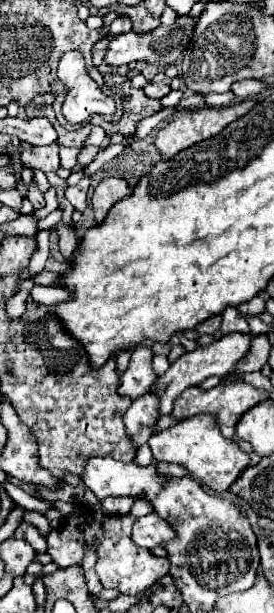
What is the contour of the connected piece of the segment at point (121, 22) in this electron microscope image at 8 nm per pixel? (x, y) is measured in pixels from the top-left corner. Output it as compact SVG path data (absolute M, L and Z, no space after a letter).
M117 17L111 25L109 25L109 37L111 35L121 35L121 33L129 33L131 31L131 21L127 17Z

